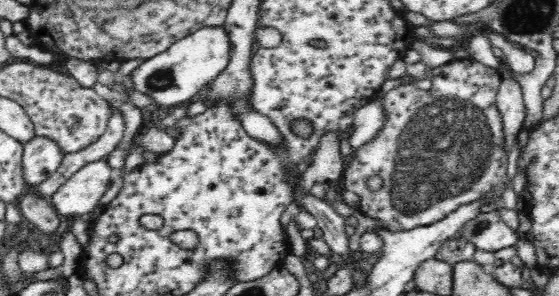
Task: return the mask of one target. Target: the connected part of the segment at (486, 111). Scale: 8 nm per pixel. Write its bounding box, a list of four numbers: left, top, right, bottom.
[343,58,508,232]

